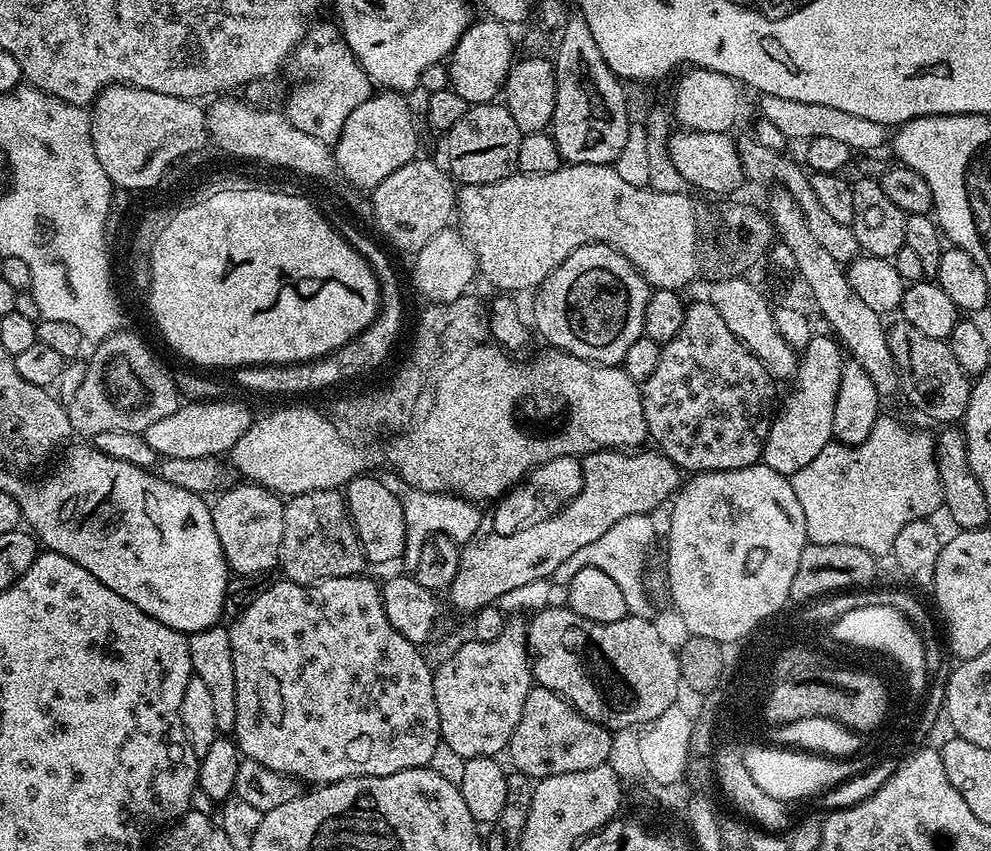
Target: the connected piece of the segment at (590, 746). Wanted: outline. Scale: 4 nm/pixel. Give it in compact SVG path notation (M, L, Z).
M534 686L526 698L522 718L508 742L511 767L531 778L585 772L609 763L612 736L603 724L586 718L569 700L548 688Z

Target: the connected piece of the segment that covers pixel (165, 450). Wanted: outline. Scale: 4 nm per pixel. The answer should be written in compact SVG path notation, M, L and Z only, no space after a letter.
M226 398L181 403L174 414L154 422L142 433L144 441L156 451L157 457L198 459L204 455L217 456L227 453L251 426L254 413L244 404Z

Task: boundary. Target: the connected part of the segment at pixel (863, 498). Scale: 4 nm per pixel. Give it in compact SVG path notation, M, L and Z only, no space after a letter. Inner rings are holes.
M886 414L881 415L876 420L874 426L871 428L870 434L860 444L828 443L812 462L806 464L806 466L800 468L789 477L791 488L798 497L799 505L802 506L803 516L806 518L809 541L811 543L858 546L860 549L864 549L872 555L881 556L893 545L893 540L898 536L898 531L902 530L902 527L909 524L910 521L933 517L933 513L943 507L944 495L942 494L941 478L938 477L935 458L935 439L933 435L928 435L918 430L910 430L898 421L887 416Z

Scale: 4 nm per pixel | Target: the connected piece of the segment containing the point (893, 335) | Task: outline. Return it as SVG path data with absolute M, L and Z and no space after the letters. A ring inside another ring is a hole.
M900 318L897 319L896 325L887 329L888 346L890 354L893 355L893 362L896 363L896 373L899 376L899 387L905 392L908 391L914 399L920 403L920 408L932 420L941 420L939 423L944 426L951 425L953 422L959 421L965 410L968 408L968 399L972 393L972 384L967 372L962 370L962 366L958 366L958 358L954 358L951 343L939 340L938 338L929 338L926 334L922 334L922 330L918 330L914 326L910 326L908 321ZM928 392L933 392L940 400L928 400Z

